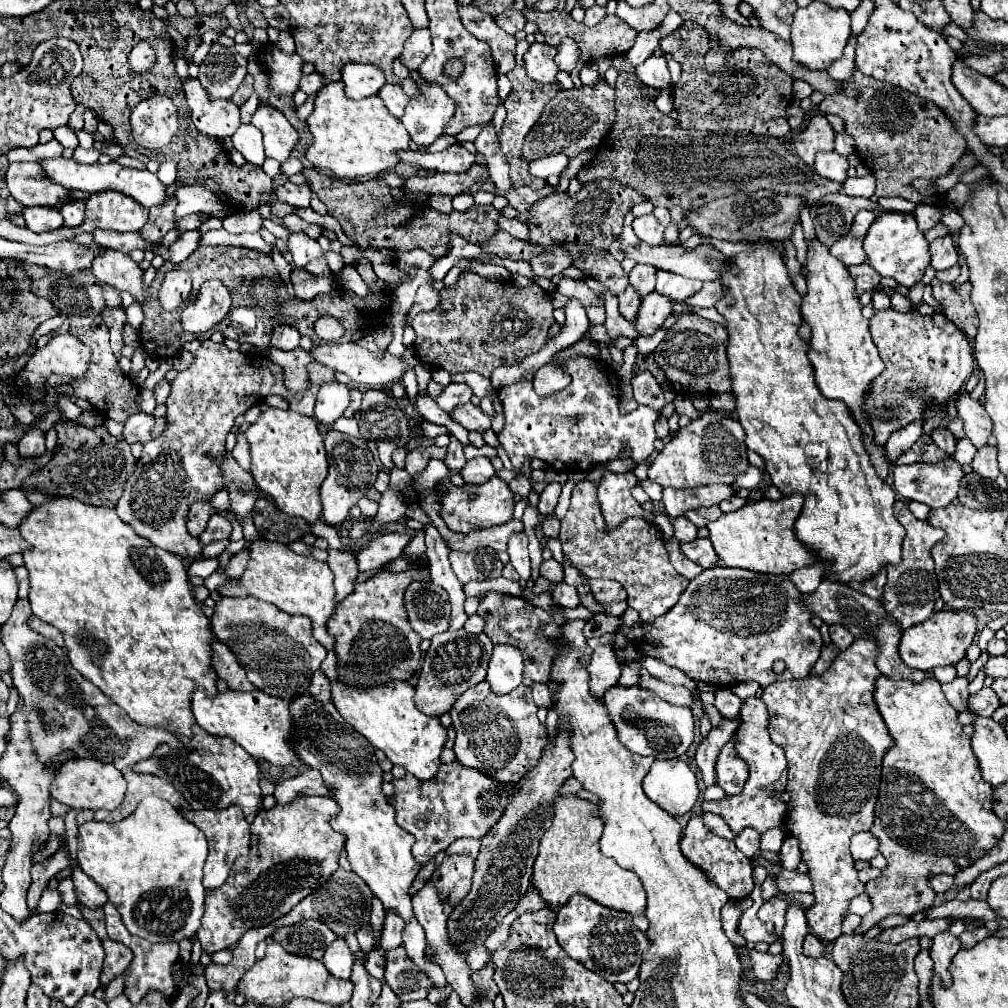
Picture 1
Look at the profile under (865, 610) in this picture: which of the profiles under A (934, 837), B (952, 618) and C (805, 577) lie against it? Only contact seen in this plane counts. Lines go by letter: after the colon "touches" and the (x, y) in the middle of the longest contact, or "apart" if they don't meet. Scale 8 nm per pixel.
A: touches (904, 678)
B: touches (904, 662)
C: touches (815, 589)

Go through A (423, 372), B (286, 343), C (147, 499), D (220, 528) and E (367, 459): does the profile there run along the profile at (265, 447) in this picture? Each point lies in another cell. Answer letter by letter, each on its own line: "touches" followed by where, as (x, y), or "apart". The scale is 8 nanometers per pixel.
A: apart
B: apart
C: touches (300, 413)
D: apart
E: touches (324, 478)

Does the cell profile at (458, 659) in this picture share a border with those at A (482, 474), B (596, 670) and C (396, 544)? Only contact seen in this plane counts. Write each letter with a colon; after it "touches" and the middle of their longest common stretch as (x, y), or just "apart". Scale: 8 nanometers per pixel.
A: apart
B: apart
C: apart

